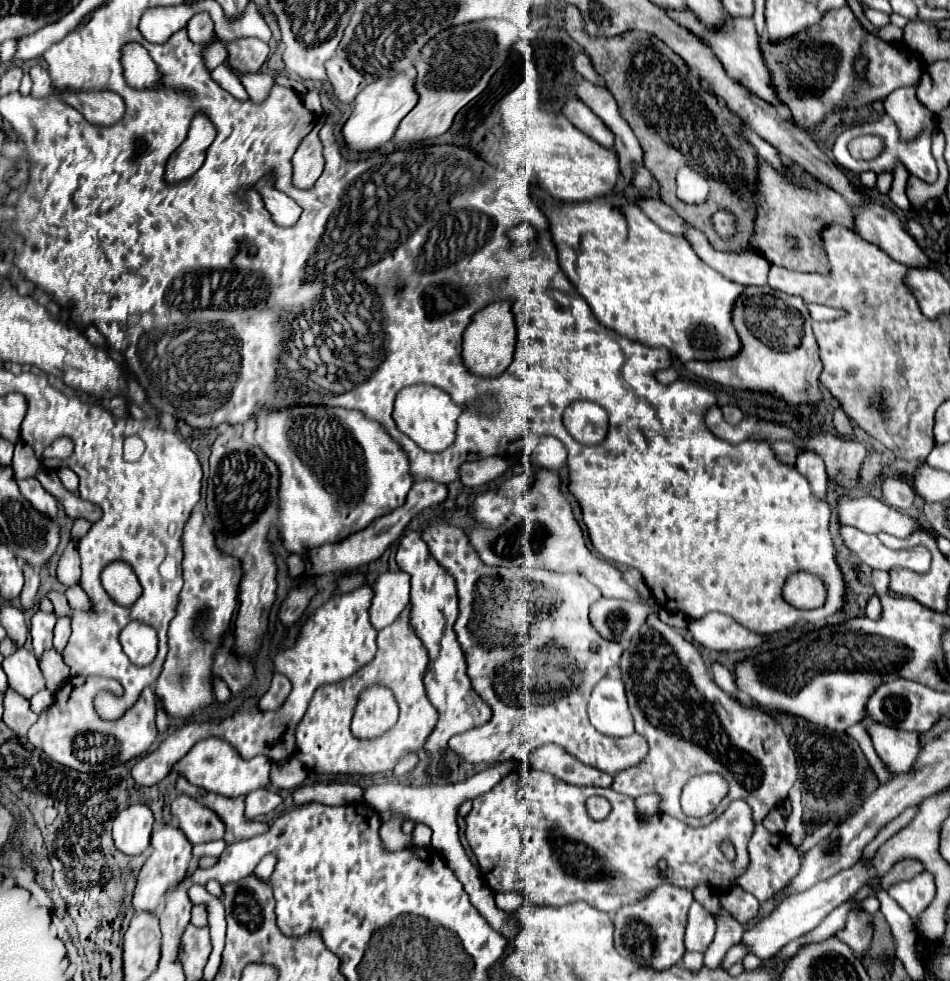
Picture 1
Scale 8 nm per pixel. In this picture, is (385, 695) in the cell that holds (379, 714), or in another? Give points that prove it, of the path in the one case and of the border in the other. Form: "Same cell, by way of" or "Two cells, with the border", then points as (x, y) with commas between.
Same cell, by way of (378, 713)

